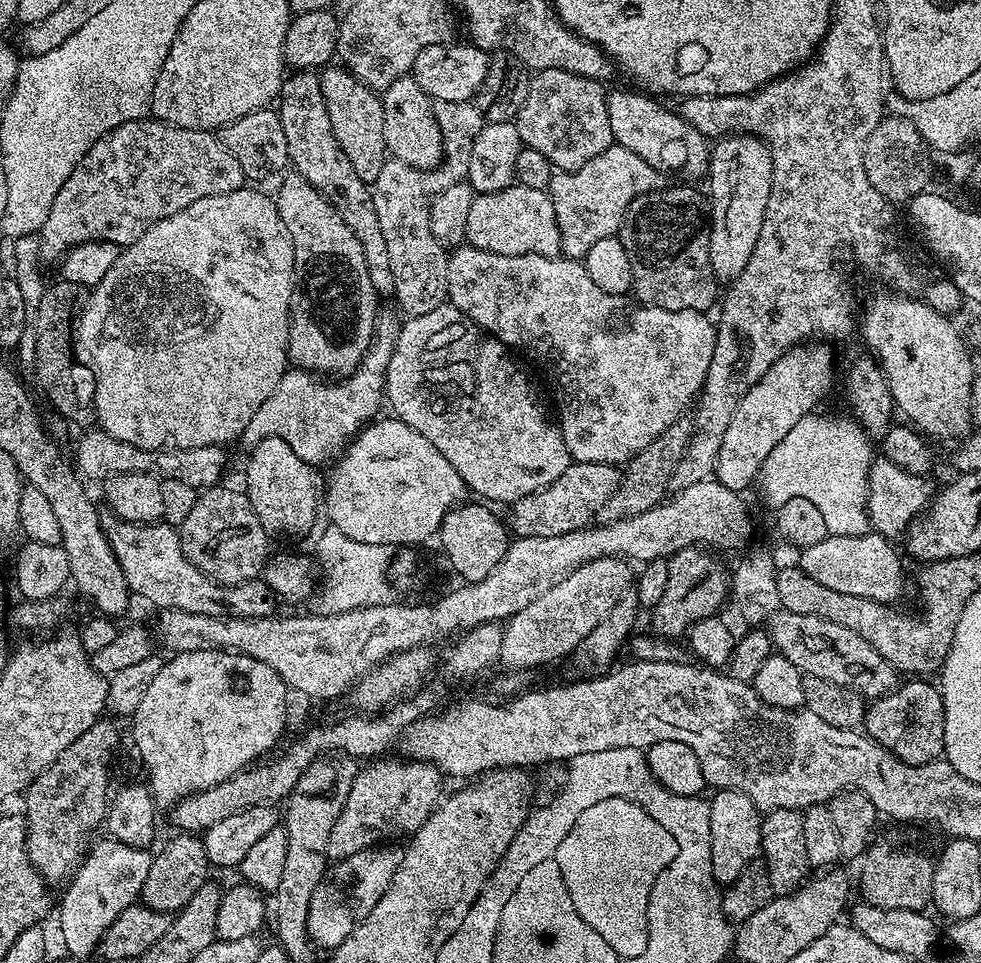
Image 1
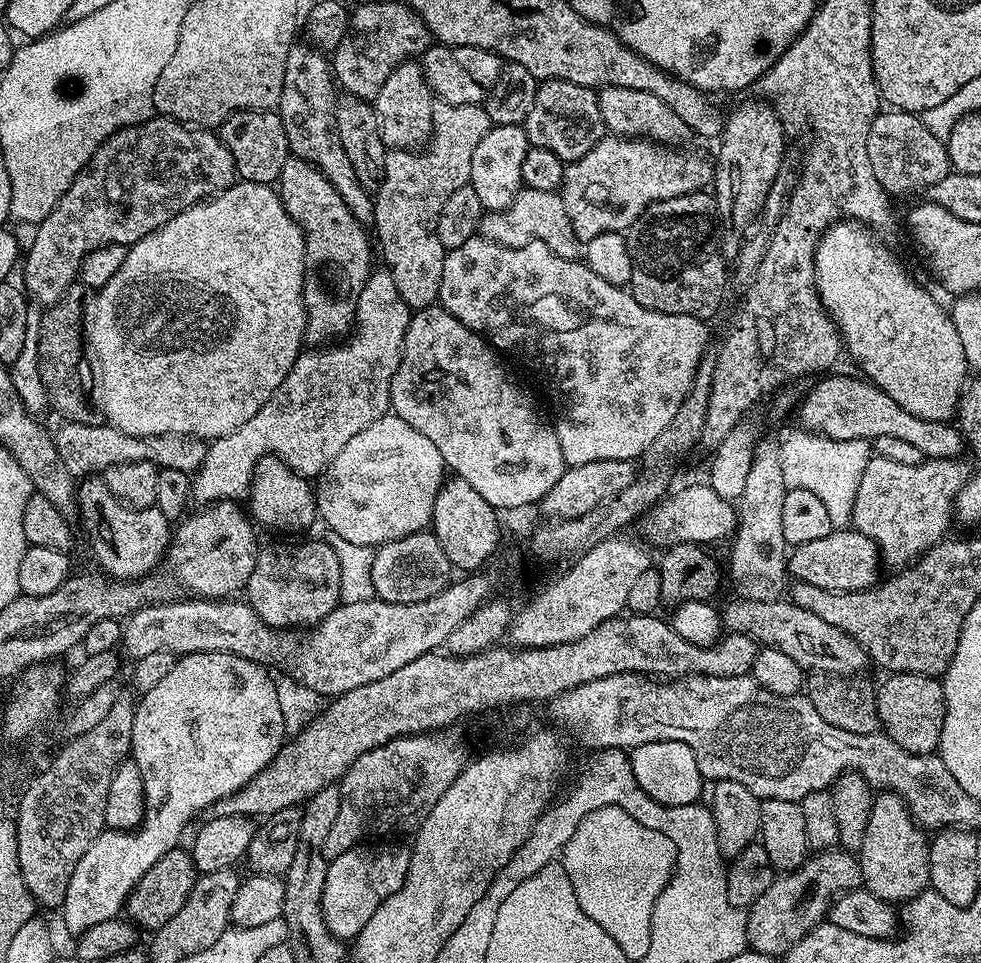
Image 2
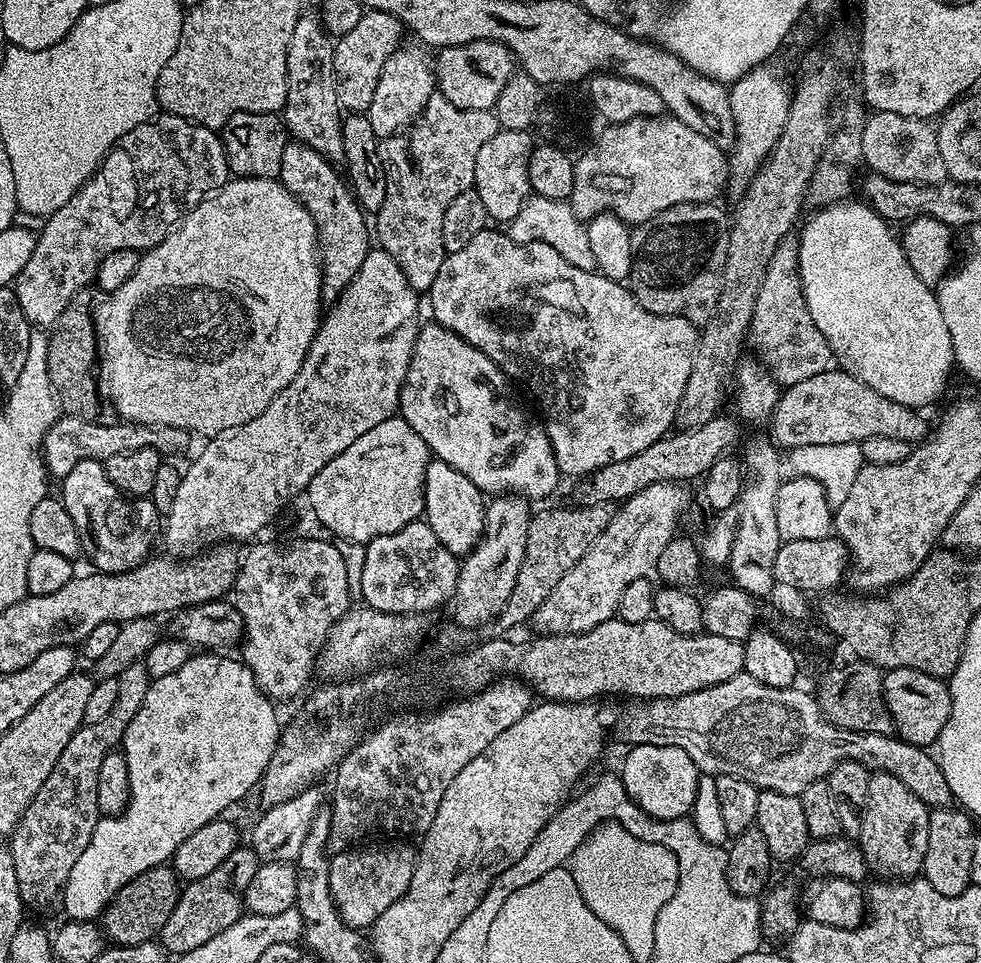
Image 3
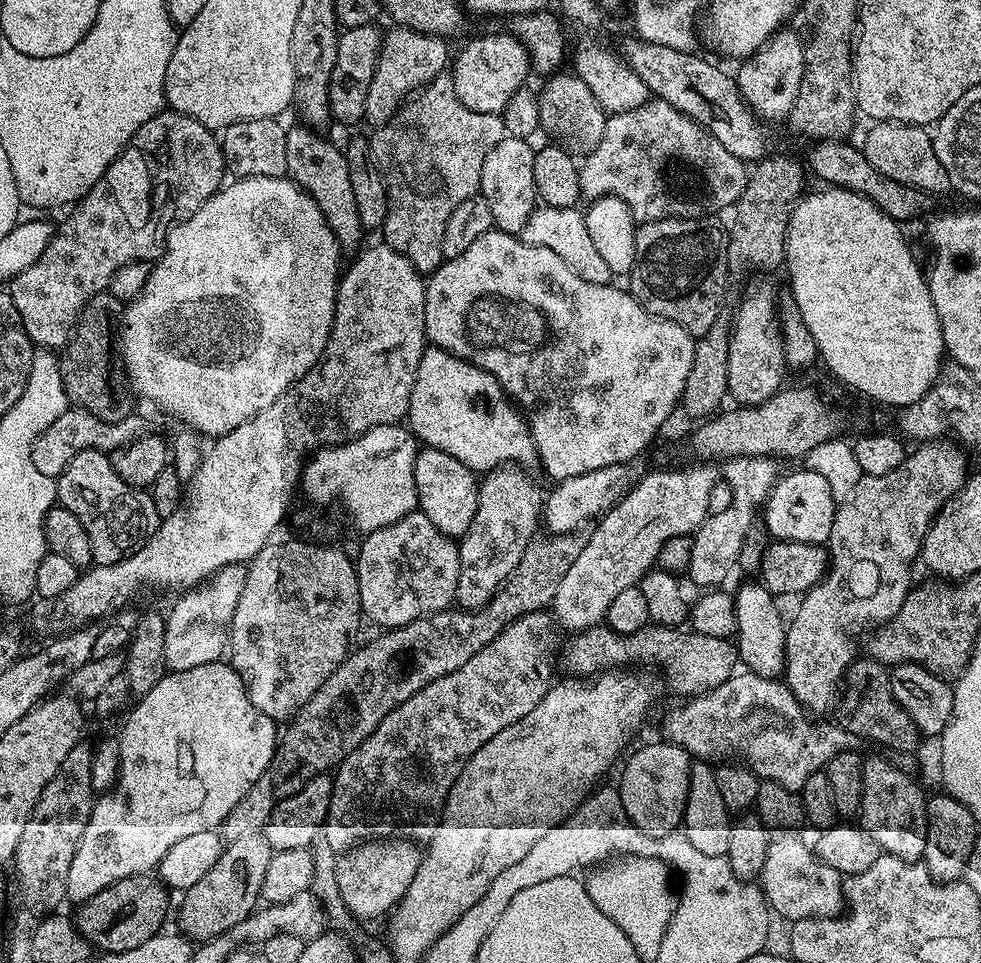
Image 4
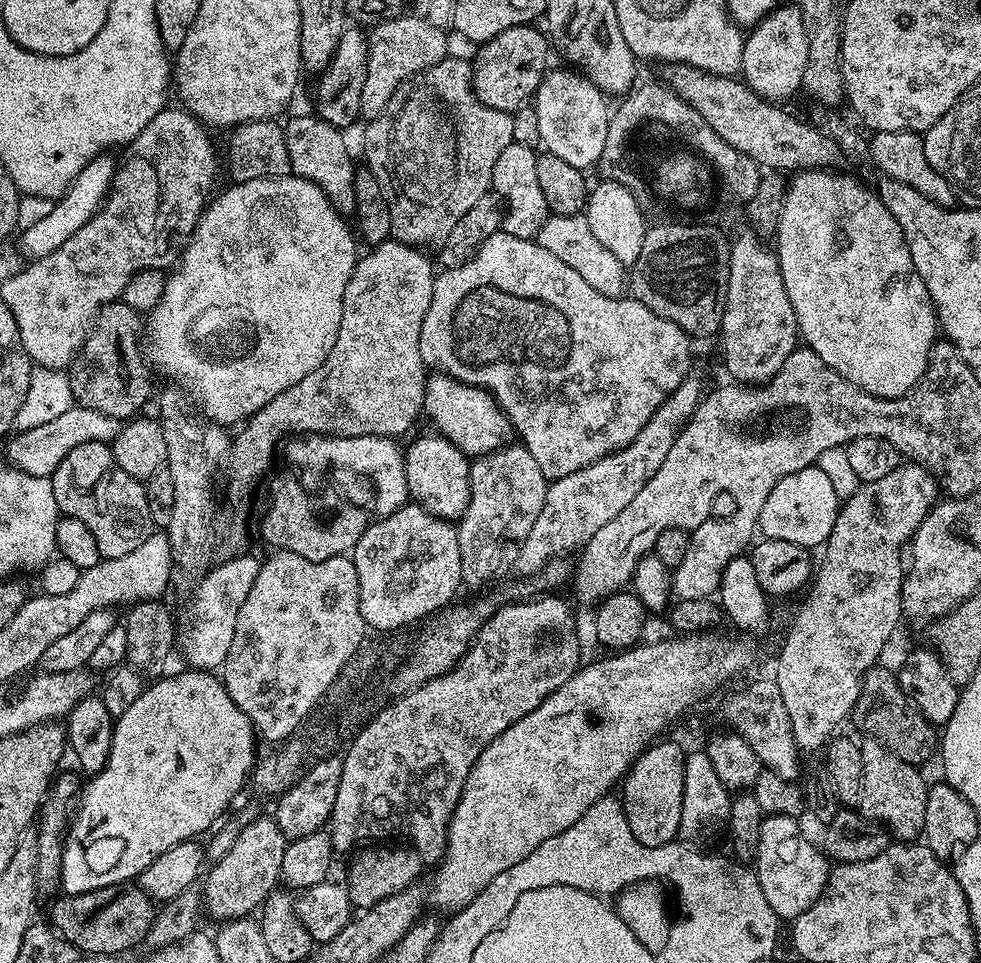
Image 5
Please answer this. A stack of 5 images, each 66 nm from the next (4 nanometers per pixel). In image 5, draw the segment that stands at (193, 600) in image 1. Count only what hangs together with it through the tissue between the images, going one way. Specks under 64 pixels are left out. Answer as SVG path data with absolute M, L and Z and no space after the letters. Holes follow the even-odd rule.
M82 442L82 446L74 446L74 450L70 450L62 462L58 462L58 470L54 470L50 479L54 486L54 502L58 502L61 513L70 518L79 518L94 533L94 540L98 542L98 550L103 559L122 558L122 554L138 550L146 538L154 535L148 489L141 481L130 478L130 474L126 474L126 470L114 462L111 443Z

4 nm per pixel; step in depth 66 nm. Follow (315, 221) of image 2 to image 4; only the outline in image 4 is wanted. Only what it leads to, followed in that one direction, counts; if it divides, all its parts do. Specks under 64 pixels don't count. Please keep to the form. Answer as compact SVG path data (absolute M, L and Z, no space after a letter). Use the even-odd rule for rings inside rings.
M307 126L289 127L286 131L286 166L290 179L310 194L322 210L326 222L332 227L336 240L345 249L352 248L360 240L362 229L358 218L358 206L354 206L354 186L350 186L350 170L347 155L336 144L331 144L317 129Z

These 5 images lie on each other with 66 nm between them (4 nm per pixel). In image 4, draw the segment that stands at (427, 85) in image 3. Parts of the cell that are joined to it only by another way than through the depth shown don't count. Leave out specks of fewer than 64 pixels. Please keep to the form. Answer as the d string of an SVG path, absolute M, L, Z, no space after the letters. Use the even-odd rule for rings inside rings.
M396 26L393 29L393 32L383 33L383 47L380 49L374 78L370 78L370 90L366 92L364 120L372 123L372 126L385 124L403 101L419 92L425 84L435 80L450 64L449 41L445 37L431 36L403 26Z

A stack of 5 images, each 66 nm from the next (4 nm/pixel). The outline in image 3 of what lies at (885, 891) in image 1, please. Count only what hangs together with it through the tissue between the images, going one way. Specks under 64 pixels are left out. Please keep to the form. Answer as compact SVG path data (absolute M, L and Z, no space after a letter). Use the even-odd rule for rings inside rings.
M872 772L870 790L864 803L864 813L860 819L858 843L873 873L881 872L884 878L916 878L923 873L928 841L928 805L924 804L906 782L899 781L892 774Z

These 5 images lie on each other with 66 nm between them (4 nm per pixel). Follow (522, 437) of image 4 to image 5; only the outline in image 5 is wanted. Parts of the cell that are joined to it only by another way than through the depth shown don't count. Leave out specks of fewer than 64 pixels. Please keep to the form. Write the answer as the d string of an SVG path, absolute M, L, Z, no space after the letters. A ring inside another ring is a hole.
M432 374L424 381L424 410L423 415L428 416L428 420L433 424L435 431L448 439L462 450L465 456L475 458L485 456L487 452L497 452L498 449L505 447L513 439L514 429L508 420L508 416L501 410L500 404L496 401L492 393L487 388L479 388L473 384L464 384L460 380L455 380L453 376L443 374Z

